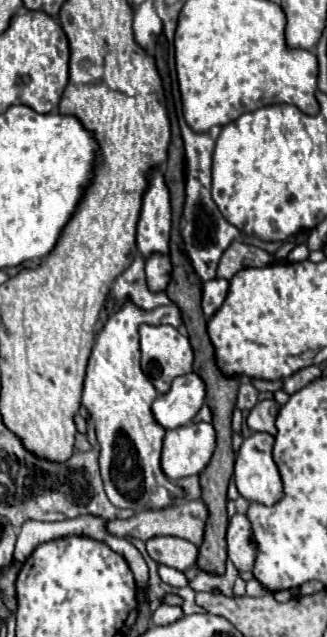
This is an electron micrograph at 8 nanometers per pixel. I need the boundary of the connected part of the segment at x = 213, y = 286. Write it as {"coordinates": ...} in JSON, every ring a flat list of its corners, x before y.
{"coordinates":[[216,277,216,279,210,279,210,281,202,281,202,283,204,283,204,291,202,291,202,311,210,319,214,315,214,311,226,299,228,281]]}

